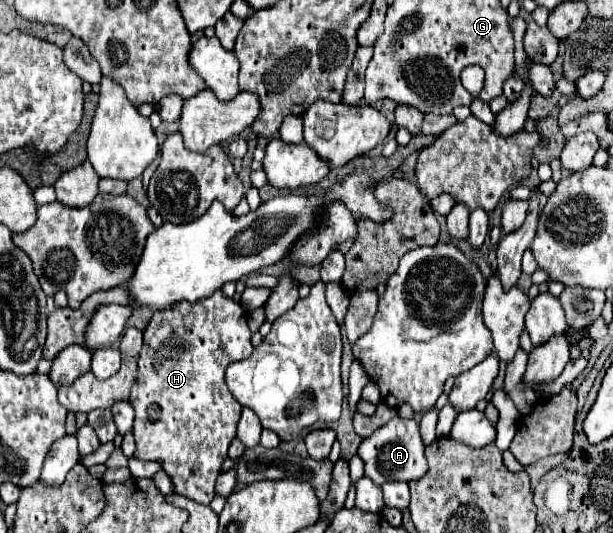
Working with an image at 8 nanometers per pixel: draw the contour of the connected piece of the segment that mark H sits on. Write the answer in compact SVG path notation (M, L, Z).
M216 290L216 294L212 298L206 298L206 300L200 300L196 304L190 304L190 302L180 302L168 310L162 310L162 312L156 312L144 332L144 348L140 350L140 360L138 360L138 380L136 384L132 386L132 394L130 394L130 404L136 412L136 420L134 420L134 438L136 438L136 452L134 452L134 458L136 460L154 460L158 458L160 462L164 462L164 470L170 474L172 482L174 482L174 488L178 494L198 502L198 504L210 504L210 500L214 498L216 490L214 490L214 482L220 474L220 468L222 468L222 462L228 458L228 444L232 442L232 438L236 436L236 424L240 420L240 412L242 412L242 406L234 400L234 396L228 392L226 388L226 382L224 382L224 370L228 364L232 362L238 362L238 360L246 360L250 358L252 354L252 344L250 344L250 330L248 330L248 324L246 324L246 312L240 304L236 304L232 298L226 298L222 294L222 290Z

